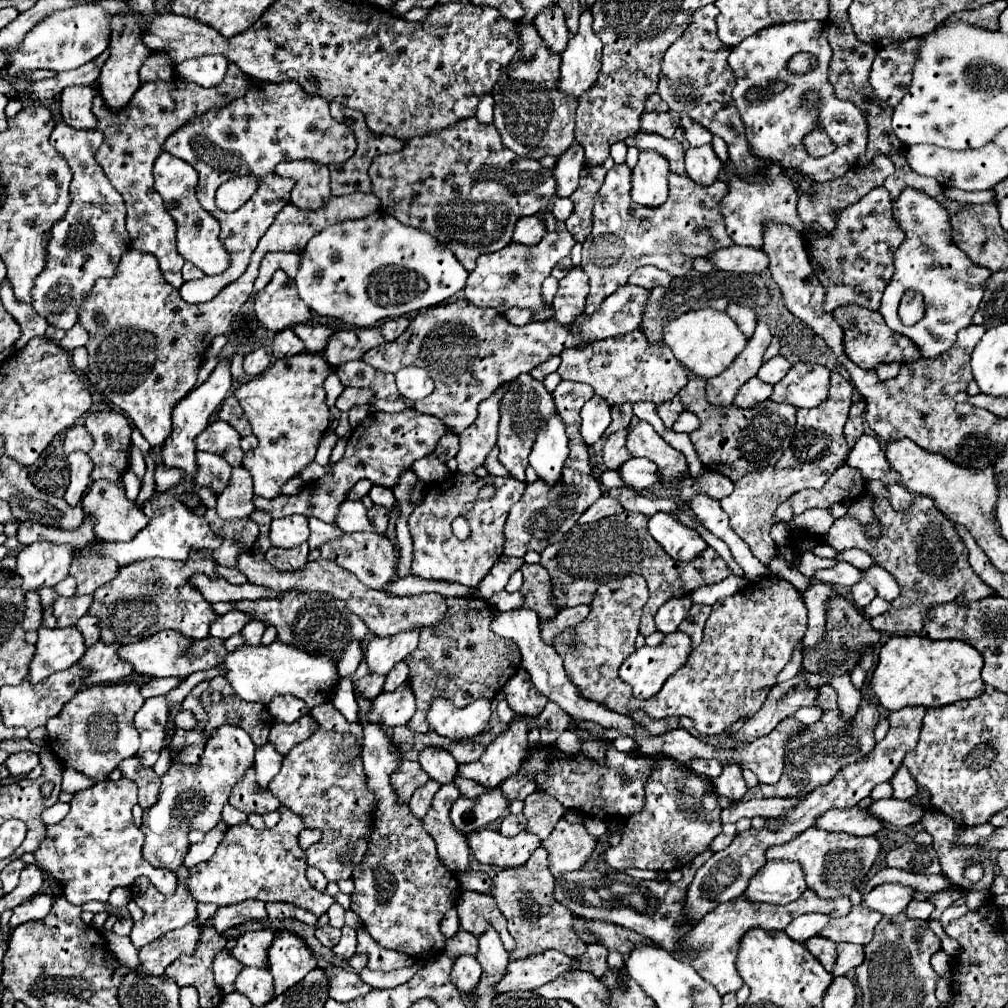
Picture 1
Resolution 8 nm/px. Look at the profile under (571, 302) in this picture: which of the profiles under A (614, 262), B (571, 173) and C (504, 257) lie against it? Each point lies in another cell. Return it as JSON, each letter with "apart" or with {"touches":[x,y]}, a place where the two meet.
{"A":{"touches":[588,286]},"B":"apart","C":{"touches":[553,310]}}

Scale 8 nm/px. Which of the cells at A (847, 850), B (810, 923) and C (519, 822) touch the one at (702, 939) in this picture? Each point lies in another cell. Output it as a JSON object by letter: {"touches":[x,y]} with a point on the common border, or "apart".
{"A":{"touches":[832,897]},"B":{"touches":[803,914]},"C":"apart"}

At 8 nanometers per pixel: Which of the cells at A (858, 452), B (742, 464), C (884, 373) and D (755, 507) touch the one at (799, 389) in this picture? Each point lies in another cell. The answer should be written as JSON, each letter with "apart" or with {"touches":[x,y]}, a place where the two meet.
{"A":"apart","B":{"touches":[784,402]},"C":"apart","D":{"touches":[821,402]}}

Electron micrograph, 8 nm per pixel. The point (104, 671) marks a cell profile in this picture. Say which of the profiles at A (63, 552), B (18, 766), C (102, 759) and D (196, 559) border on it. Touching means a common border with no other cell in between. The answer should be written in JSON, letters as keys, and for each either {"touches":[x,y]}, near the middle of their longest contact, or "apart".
{"A":"apart","B":"apart","C":{"touches":[104,682]},"D":{"touches":[109,643]}}

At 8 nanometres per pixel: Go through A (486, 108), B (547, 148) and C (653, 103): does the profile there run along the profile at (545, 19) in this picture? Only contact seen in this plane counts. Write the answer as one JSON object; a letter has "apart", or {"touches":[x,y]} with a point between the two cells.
{"A":"apart","B":{"touches":[544,41]},"C":"apart"}

